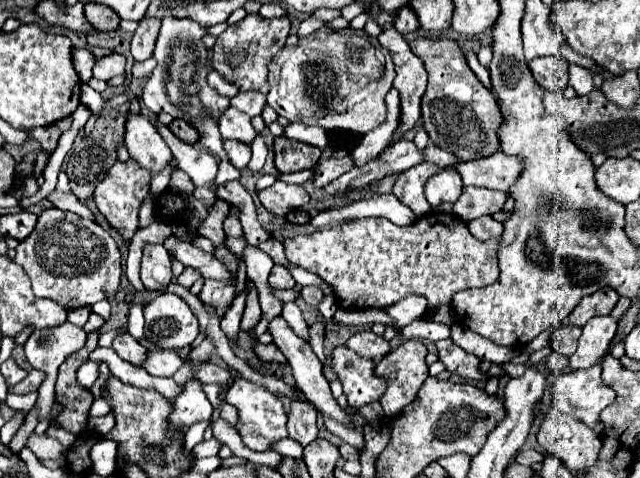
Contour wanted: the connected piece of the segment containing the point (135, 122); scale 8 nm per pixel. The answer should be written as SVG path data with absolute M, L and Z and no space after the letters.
M127 114L125 146L129 148L131 158L151 172L163 170L163 166L173 160L169 146L163 142L163 138L159 138L155 126L143 114Z

